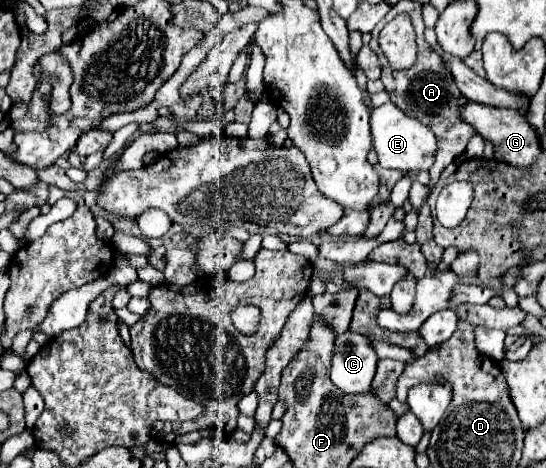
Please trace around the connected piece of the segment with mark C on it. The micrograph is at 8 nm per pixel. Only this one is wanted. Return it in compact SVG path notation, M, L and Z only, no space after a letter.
M347 330L337 336L333 350L331 382L349 394L371 392L377 364L377 352L371 340L359 332Z

